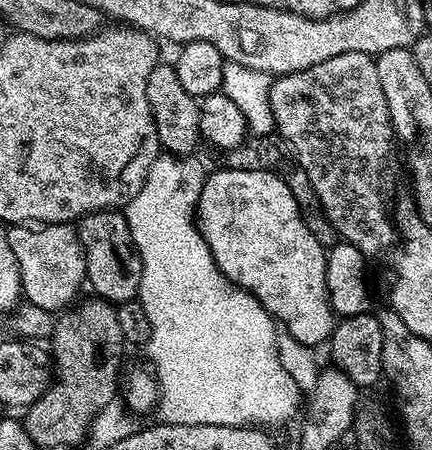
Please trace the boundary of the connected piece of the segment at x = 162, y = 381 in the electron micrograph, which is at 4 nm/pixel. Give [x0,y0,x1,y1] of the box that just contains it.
[125,155,321,427]

